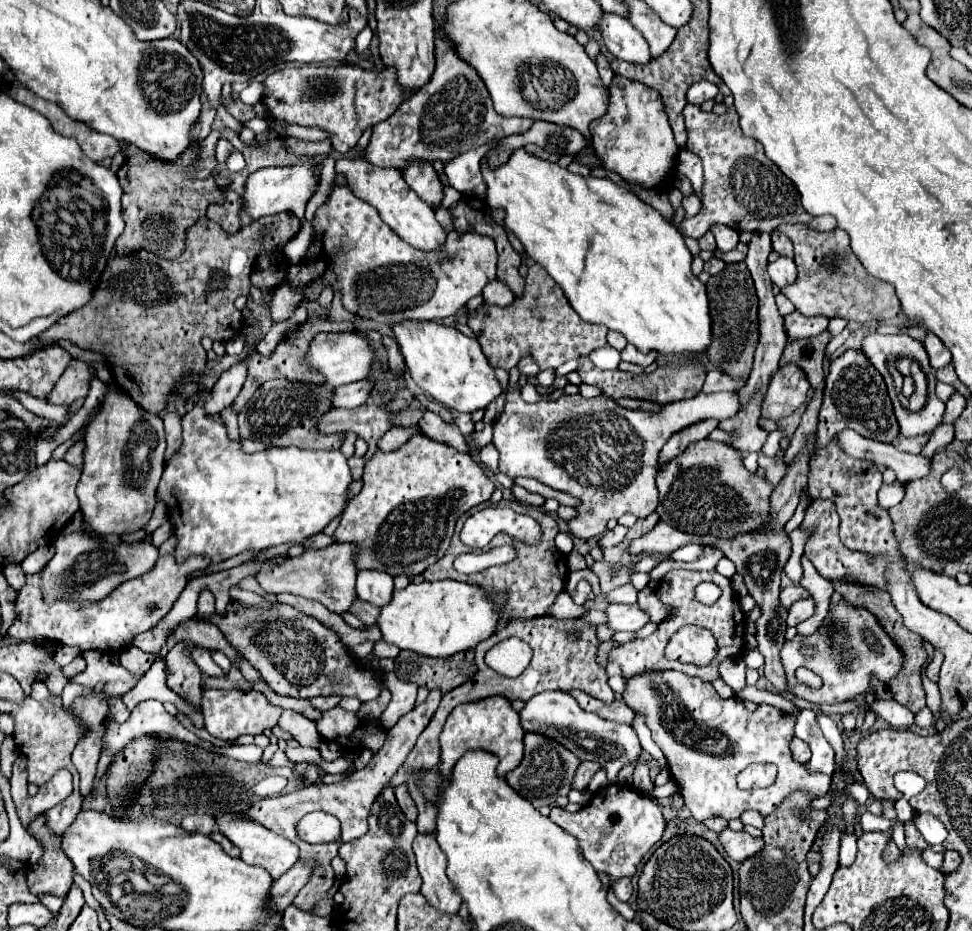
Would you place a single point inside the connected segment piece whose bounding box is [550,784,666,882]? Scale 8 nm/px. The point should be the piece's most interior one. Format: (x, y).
(615, 829)

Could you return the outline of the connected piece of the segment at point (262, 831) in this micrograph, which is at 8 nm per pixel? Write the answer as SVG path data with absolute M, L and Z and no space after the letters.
M226 814L226 816L218 816L218 822L216 822L218 830L230 838L240 850L242 850L242 860L246 864L258 864L258 866L266 866L266 870L272 874L272 878L280 878L292 864L296 864L296 860L300 858L298 852L300 848L296 844L292 844L288 838L276 834L276 832L270 832L266 830L264 826L248 820L248 818L242 818L242 816L236 816L236 814Z

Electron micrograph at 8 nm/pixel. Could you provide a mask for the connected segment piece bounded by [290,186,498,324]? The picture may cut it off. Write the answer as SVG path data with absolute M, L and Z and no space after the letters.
M336 186L328 200L316 210L312 220L312 244L308 246L304 258L298 262L300 272L290 286L302 292L302 302L318 300L320 292L330 286L334 292L342 294L342 304L348 312L370 318L376 322L396 324L404 320L436 320L454 316L460 308L466 306L470 298L482 292L482 288L496 280L496 246L494 240L480 234L462 234L452 230L442 252L422 252L400 240L380 218L376 208L356 198L348 188Z

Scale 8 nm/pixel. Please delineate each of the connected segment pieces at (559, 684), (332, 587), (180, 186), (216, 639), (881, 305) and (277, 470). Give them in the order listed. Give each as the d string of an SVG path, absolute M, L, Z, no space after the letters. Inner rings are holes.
M536 616L536 618L528 618L528 620L510 620L504 628L500 628L494 636L490 636L488 640L480 642L474 650L476 652L488 652L488 646L500 642L502 638L510 638L510 636L518 636L520 640L528 642L528 646L532 648L534 656L530 660L530 666L518 676L518 678L504 678L500 674L496 674L490 666L484 664L484 658L476 658L476 666L478 672L472 680L460 684L460 688L454 688L452 692L446 692L436 714L432 716L430 724L426 726L426 730L420 734L416 746L412 748L412 752L408 754L408 758L404 760L404 764L398 768L396 776L386 784L390 788L396 788L398 784L408 782L408 778L414 772L422 772L422 770L434 770L440 762L440 744L438 744L438 736L444 728L444 722L448 718L448 714L466 702L478 702L490 696L504 696L508 700L528 700L544 690L564 690L564 692L572 692L572 690L582 690L594 698L600 698L602 702L612 702L614 700L614 692L608 686L608 674L606 668L602 668L596 662L596 654L598 654L598 646L600 640L596 638L596 626L588 624L586 628L580 628L580 624L584 624L582 618L572 618L572 620L558 620L554 616ZM568 628L580 628L582 630L582 638L580 640L568 640L566 632Z
M330 544L320 550L304 550L298 558L288 558L284 564L264 564L256 574L258 584L272 594L290 592L302 598L322 602L334 614L346 614L354 604L356 590L356 554L358 548L352 544Z
M146 152L132 154L118 170L122 186L122 214L126 222L124 234L116 242L116 254L136 252L150 248L158 256L176 260L186 248L188 228L206 214L208 204L218 204L224 194L216 188L214 180L198 180L182 170L178 162L162 162Z
M186 620L186 622L180 622L166 638L166 644L162 646L160 650L160 656L164 658L168 654L168 650L176 644L176 642L196 642L200 648L206 648L206 650L220 650L224 652L232 664L238 662L238 668L240 672L244 674L244 678L254 684L260 674L246 662L244 656L240 656L230 644L228 640L222 636L222 632L212 624L212 622L204 622L204 620Z
M782 224L776 228L794 242L794 262L798 266L798 278L794 284L780 292L800 310L804 316L828 316L846 318L850 322L864 324L868 320L888 320L900 312L900 302L894 288L888 282L872 278L862 262L850 248L850 236L836 228L832 232L816 232L804 224Z
M206 388L194 410L182 418L184 444L178 454L166 464L158 498L166 502L170 510L170 522L176 526L176 560L182 562L190 554L208 554L212 562L222 562L246 550L264 550L276 544L302 542L312 534L322 532L336 516L340 516L348 502L348 486L352 474L340 450L300 450L290 448L268 448L262 452L246 454L240 448L240 442L230 442L225 426L204 416L202 402L210 390Z

